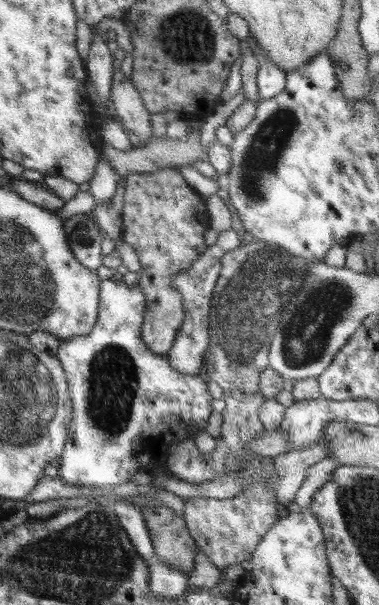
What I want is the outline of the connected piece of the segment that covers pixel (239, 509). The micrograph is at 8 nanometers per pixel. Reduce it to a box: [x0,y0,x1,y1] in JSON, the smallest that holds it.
[183,481,280,572]

